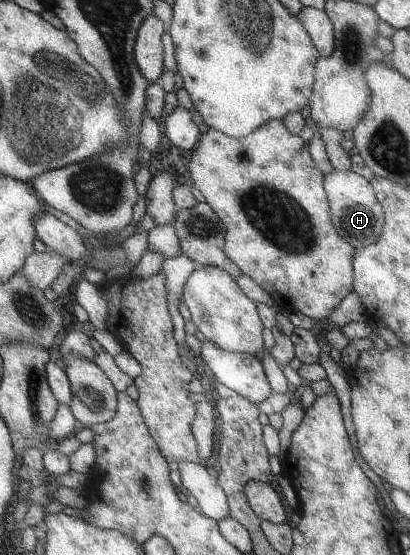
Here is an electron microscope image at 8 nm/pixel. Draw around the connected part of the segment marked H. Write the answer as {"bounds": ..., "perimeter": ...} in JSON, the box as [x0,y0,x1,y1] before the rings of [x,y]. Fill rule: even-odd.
{"bounds":[323,169,383,249],"perimeter":[[[333,169],[323,180],[323,188],[327,188],[327,200],[331,200],[331,224],[339,228],[339,237],[353,249],[375,243],[383,227],[383,210],[369,181],[351,170]]]}

